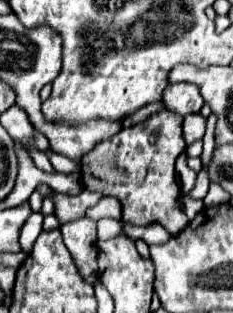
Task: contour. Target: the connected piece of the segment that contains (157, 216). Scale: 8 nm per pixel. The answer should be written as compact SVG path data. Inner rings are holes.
M160 111L144 123L120 129L116 135L100 141L88 151L80 161L82 183L86 189L116 197L122 205L124 223L140 227L158 223L170 235L176 235L188 225L188 217L180 209L180 185L174 171L174 163L184 149L182 117L172 111ZM154 131L160 133L160 139L152 145L150 135Z

